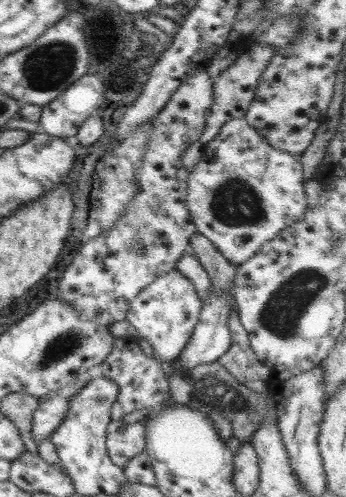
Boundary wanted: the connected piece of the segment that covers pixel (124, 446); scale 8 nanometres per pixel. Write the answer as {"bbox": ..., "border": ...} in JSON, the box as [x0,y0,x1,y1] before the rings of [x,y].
{"bbox":[106,420,146,468],"border":[[[110,420],[106,434],[106,451],[112,463],[124,468],[124,465],[145,450],[146,428],[144,421],[134,424],[124,420]]]}

